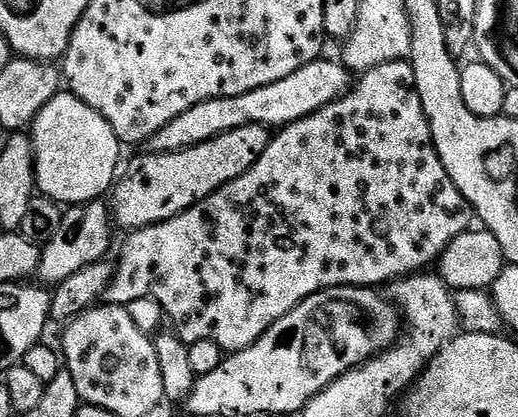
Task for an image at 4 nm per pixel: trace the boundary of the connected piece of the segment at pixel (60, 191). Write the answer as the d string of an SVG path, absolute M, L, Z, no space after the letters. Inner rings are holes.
M59 91L46 104L44 111L40 111L40 115L36 115L28 136L34 143L34 183L41 196L50 197L59 205L69 207L105 198L111 192L120 173L118 160L122 157L124 146L112 131L108 119L104 119L104 115L92 111L92 107L88 107L88 103L81 101L74 93Z

